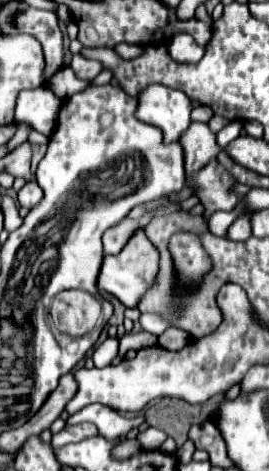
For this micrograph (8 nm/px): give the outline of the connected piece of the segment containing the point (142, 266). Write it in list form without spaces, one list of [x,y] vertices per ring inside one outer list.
[[[137,231],[129,239],[129,243],[123,247],[121,253],[103,257],[103,267],[99,271],[97,287],[115,295],[125,307],[137,307],[141,295],[145,293],[145,289],[153,283],[153,279],[157,275],[157,263],[159,263],[157,249],[149,243],[149,239],[145,237],[143,231]]]

